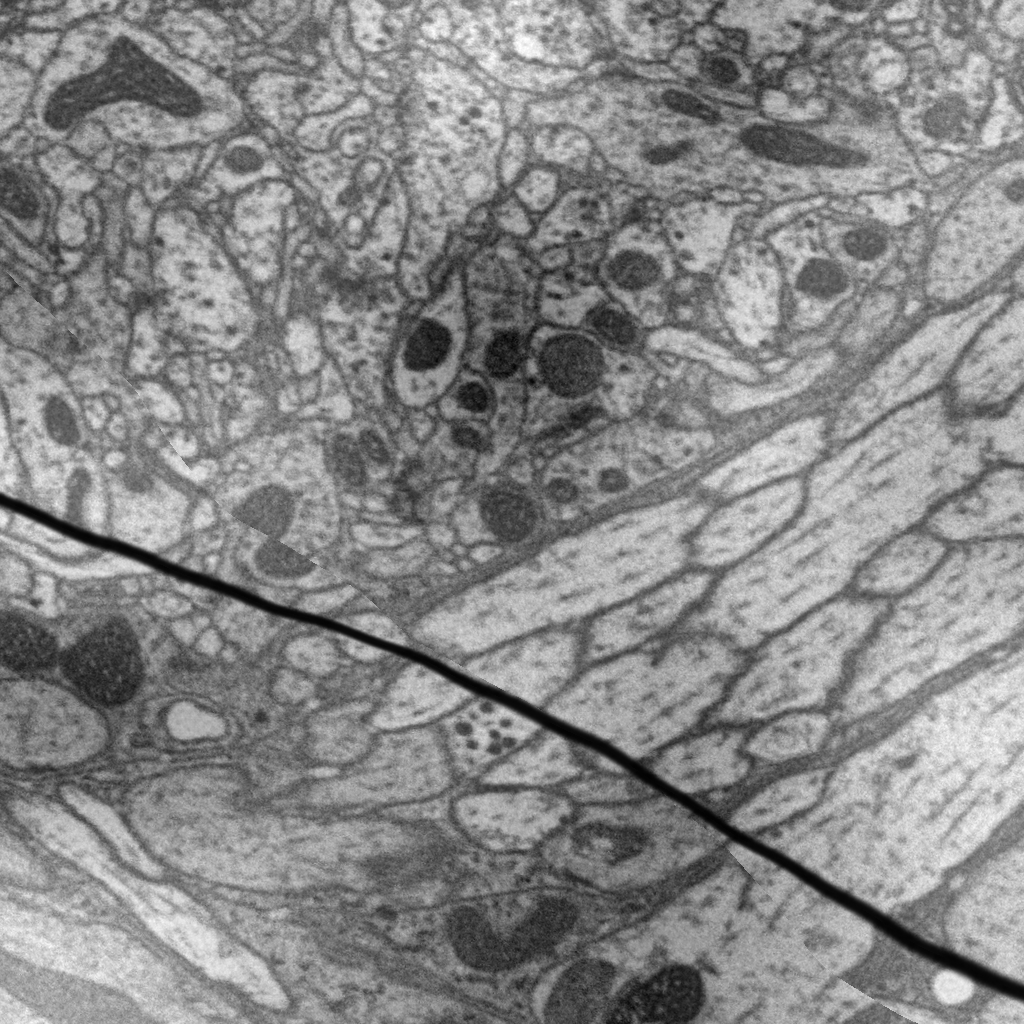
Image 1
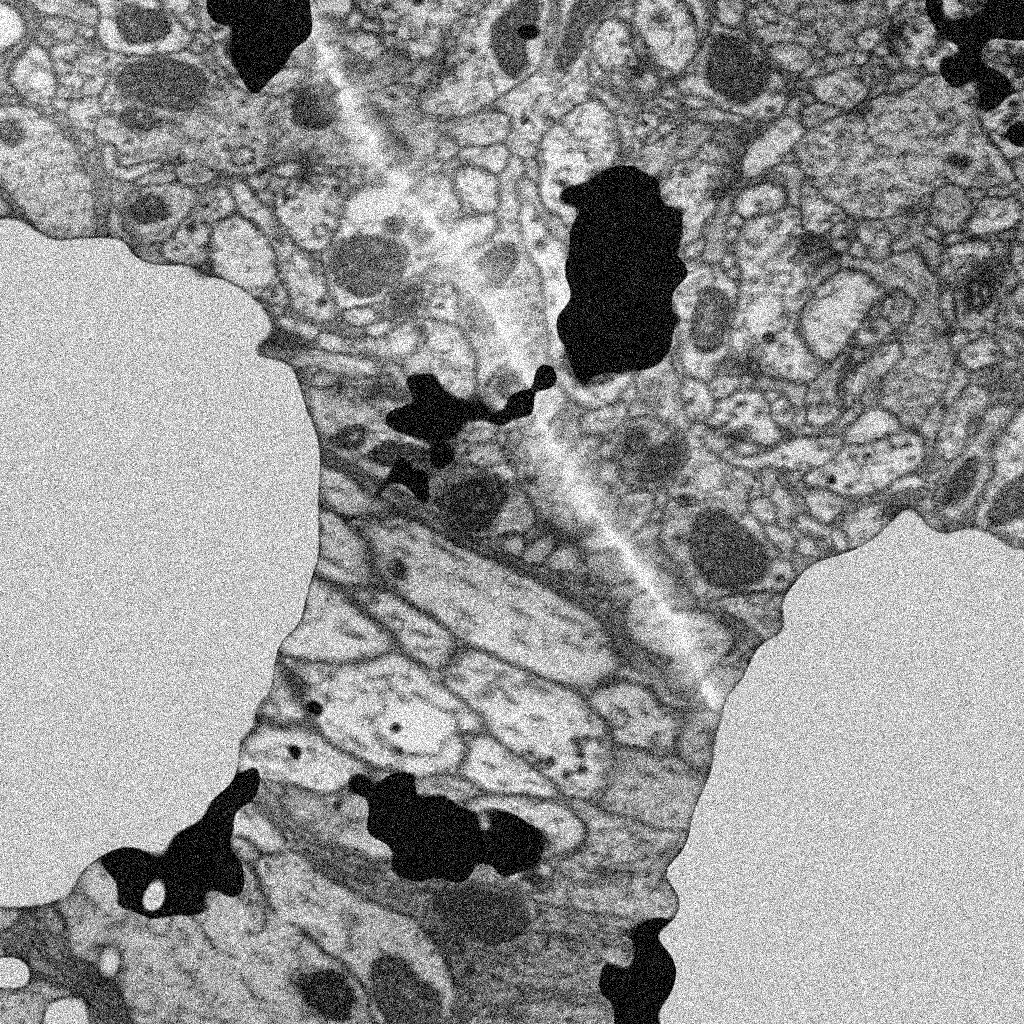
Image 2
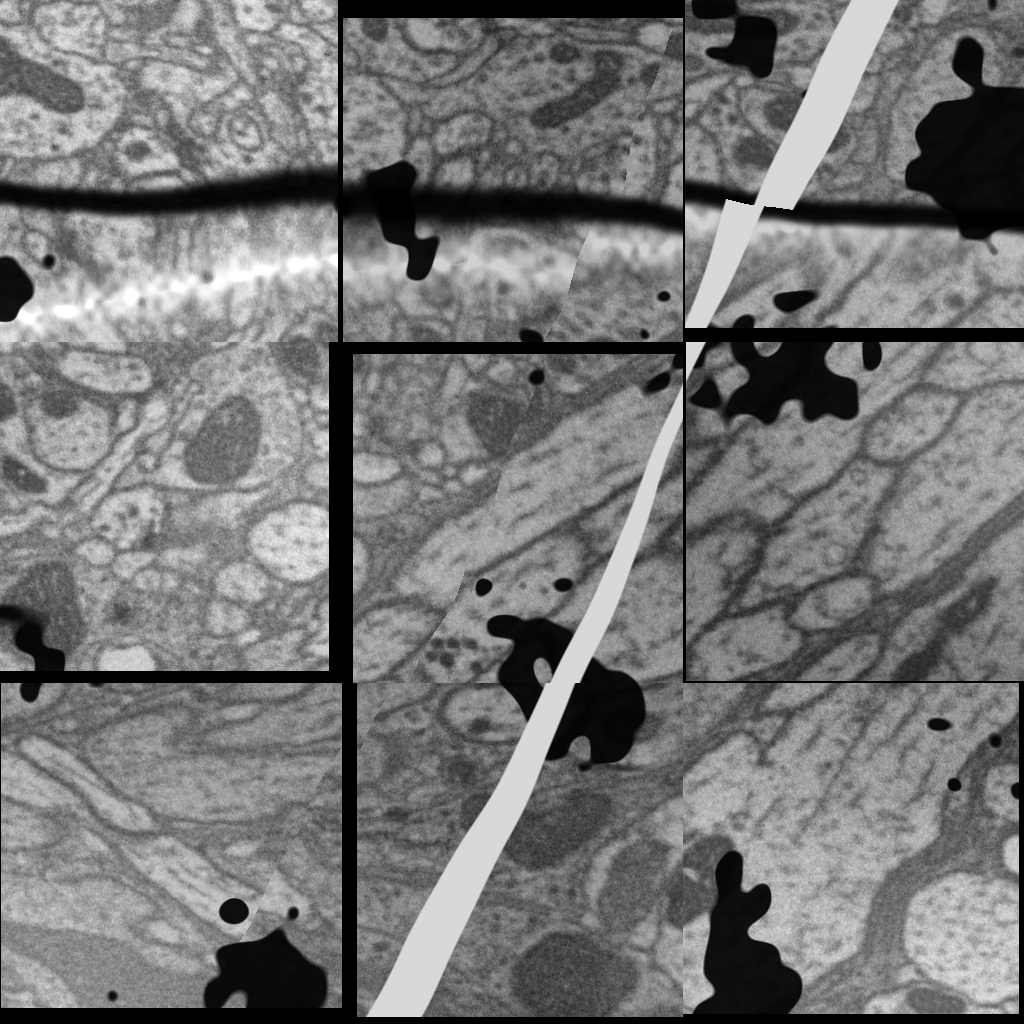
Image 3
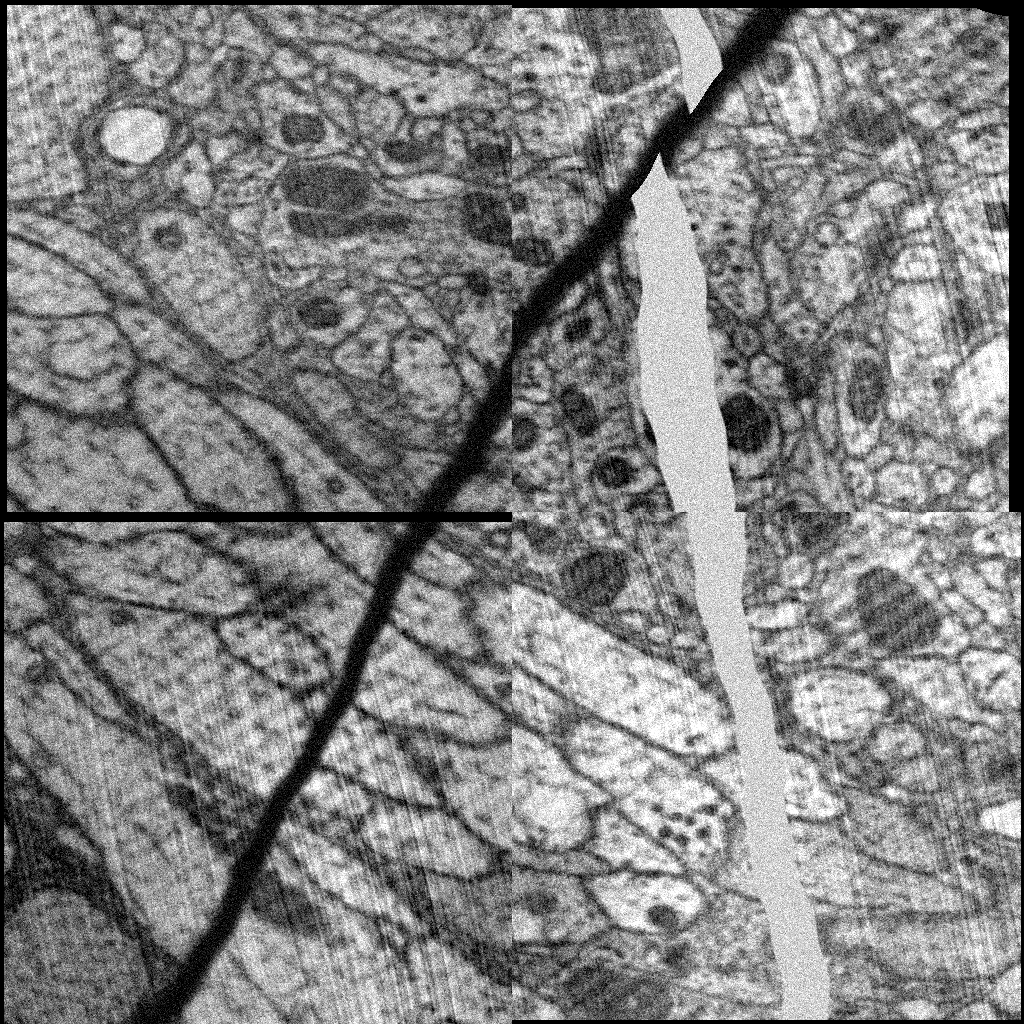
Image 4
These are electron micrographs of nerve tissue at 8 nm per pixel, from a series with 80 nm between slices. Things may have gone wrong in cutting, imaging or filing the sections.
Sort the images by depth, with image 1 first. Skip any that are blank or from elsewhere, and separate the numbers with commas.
1, 3, 4, 2

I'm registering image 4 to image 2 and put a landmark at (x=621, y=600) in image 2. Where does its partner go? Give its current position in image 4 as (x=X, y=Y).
(x=794, y=677)

